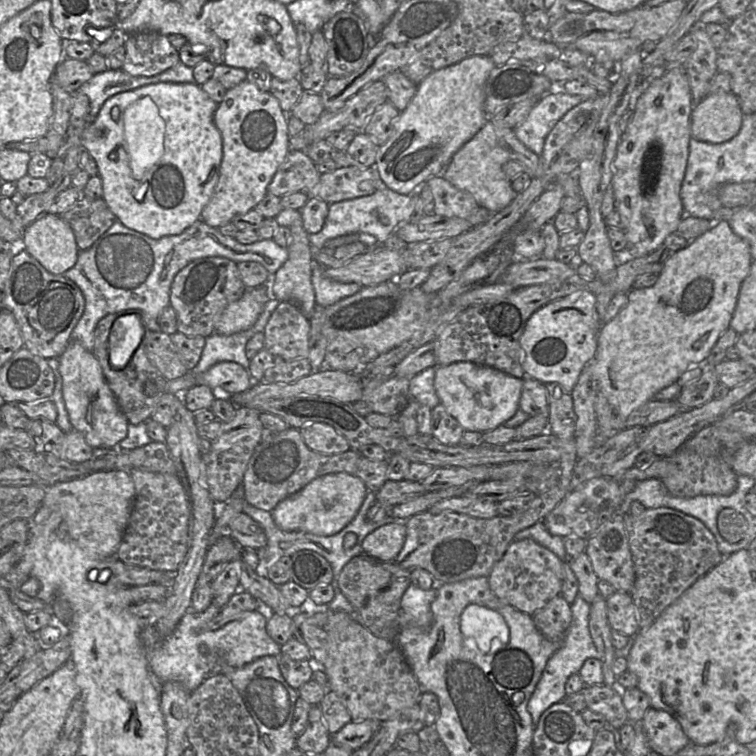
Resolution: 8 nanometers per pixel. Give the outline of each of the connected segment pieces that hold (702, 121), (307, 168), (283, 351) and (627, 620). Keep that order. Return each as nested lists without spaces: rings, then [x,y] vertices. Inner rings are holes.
[[[733,92],[708,94],[694,105],[691,118],[691,137],[720,144],[735,137],[742,126],[743,112]]]
[[[291,150],[269,184],[268,194],[283,197],[294,192],[309,191],[318,184],[320,177],[317,164],[307,151]]]
[[[281,301],[265,326],[264,349],[287,360],[308,358],[310,327],[295,303]]]
[[[615,591],[606,599],[607,618],[611,629],[628,637],[634,637],[639,631],[637,607],[631,595]]]

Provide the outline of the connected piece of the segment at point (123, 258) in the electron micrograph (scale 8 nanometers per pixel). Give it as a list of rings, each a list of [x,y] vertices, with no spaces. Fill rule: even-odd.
[[[201,219],[179,235],[158,239],[127,228],[116,220],[89,249],[79,250],[76,264],[63,274],[76,283],[85,298],[84,312],[72,330],[71,340],[93,353],[97,323],[108,314],[120,312],[137,313],[147,330],[160,331],[157,320],[163,309],[170,305],[175,276],[192,261],[207,257],[224,257],[236,263],[255,261],[273,276],[287,261],[289,252],[273,239],[241,244]]]

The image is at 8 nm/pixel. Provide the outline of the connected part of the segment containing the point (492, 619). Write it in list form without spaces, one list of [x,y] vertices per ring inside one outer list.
[[[468,605],[460,617],[464,638],[473,640],[482,653],[494,653],[509,642],[509,628],[504,617],[495,610]]]

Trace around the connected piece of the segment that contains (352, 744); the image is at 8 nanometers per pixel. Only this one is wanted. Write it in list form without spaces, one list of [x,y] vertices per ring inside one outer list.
[[[353,721],[331,735],[331,744],[345,749],[357,750],[368,743],[379,730],[382,721]]]

